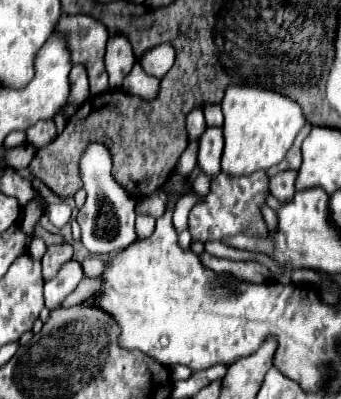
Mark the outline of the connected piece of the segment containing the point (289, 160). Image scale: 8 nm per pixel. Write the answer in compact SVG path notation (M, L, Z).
M307 125L305 131L297 135L295 143L291 145L291 149L287 151L287 155L285 155L285 159L283 159L283 167L281 167L281 169L293 169L293 171L299 169L299 163L301 163L301 141L309 135L309 131L311 131L311 125Z

